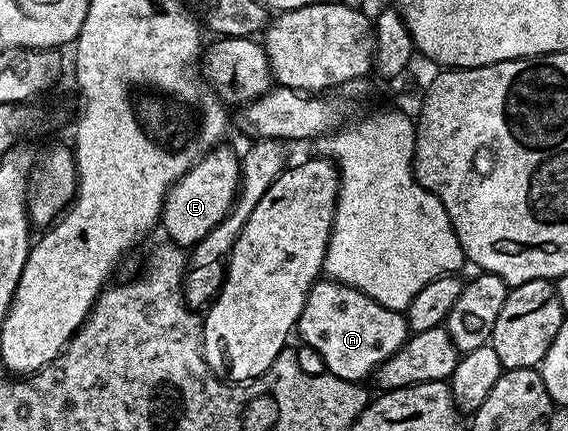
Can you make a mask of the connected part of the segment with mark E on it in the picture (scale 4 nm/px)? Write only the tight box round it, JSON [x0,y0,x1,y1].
[161,146,241,246]

